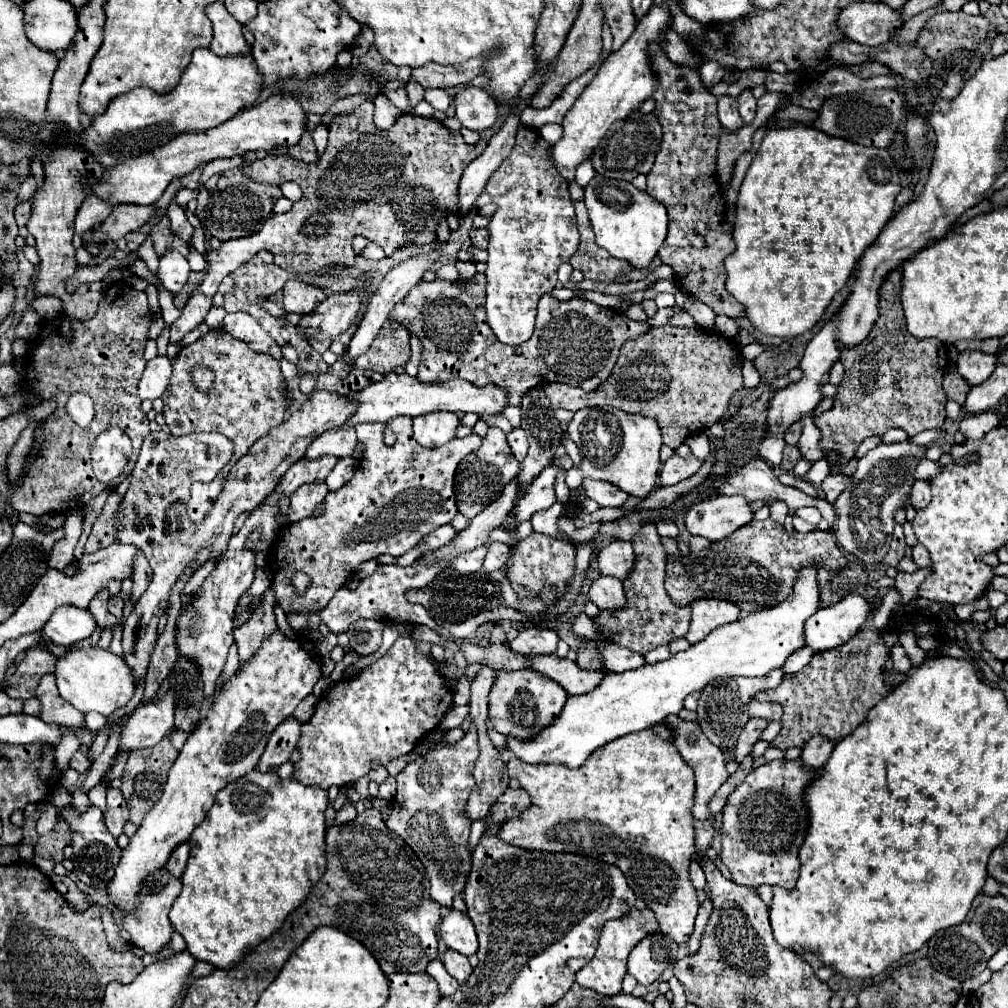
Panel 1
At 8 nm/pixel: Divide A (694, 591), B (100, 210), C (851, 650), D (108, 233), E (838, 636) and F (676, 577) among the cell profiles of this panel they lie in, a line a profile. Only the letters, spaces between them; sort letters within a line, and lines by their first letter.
A F
B
C
D
E

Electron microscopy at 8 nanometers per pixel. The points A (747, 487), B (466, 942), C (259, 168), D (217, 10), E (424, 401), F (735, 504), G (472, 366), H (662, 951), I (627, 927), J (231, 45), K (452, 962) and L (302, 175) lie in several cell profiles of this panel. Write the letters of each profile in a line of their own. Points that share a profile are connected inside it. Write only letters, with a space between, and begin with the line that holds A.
A
B
C L
D J
E
F
G
H
I
K

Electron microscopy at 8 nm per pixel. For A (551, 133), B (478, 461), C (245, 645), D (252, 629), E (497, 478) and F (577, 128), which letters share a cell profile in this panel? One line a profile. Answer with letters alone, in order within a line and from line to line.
A
B E
C D
F

